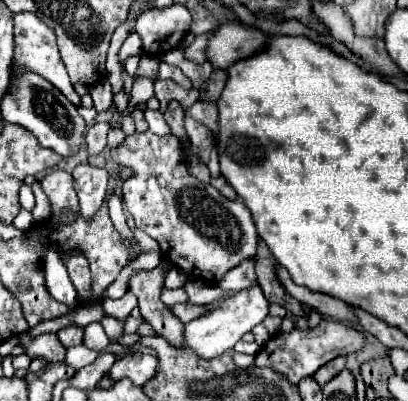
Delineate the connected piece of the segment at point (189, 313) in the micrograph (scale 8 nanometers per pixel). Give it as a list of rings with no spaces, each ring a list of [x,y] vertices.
[[[174,304],[170,306],[170,310],[174,310],[174,316],[178,316],[178,320],[182,320],[182,324],[188,324],[190,320],[198,318],[204,314],[204,306],[196,306],[196,304]]]

